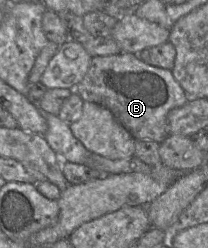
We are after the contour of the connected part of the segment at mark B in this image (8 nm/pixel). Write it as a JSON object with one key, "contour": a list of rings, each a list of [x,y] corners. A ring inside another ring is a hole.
{"contour":[[[134,53],[92,57],[85,76],[74,92],[83,101],[110,110],[134,140],[151,140],[158,144],[169,135],[166,125],[168,113],[187,103],[184,90],[170,70],[148,65]]]}

